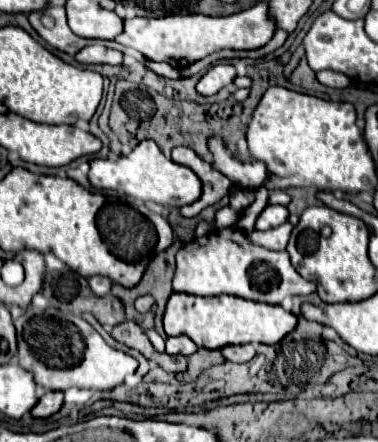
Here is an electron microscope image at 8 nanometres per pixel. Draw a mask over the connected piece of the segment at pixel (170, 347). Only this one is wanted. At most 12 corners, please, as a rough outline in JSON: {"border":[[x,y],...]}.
{"border":[[189,336],[165,340],[167,354],[191,356],[197,346]]}

